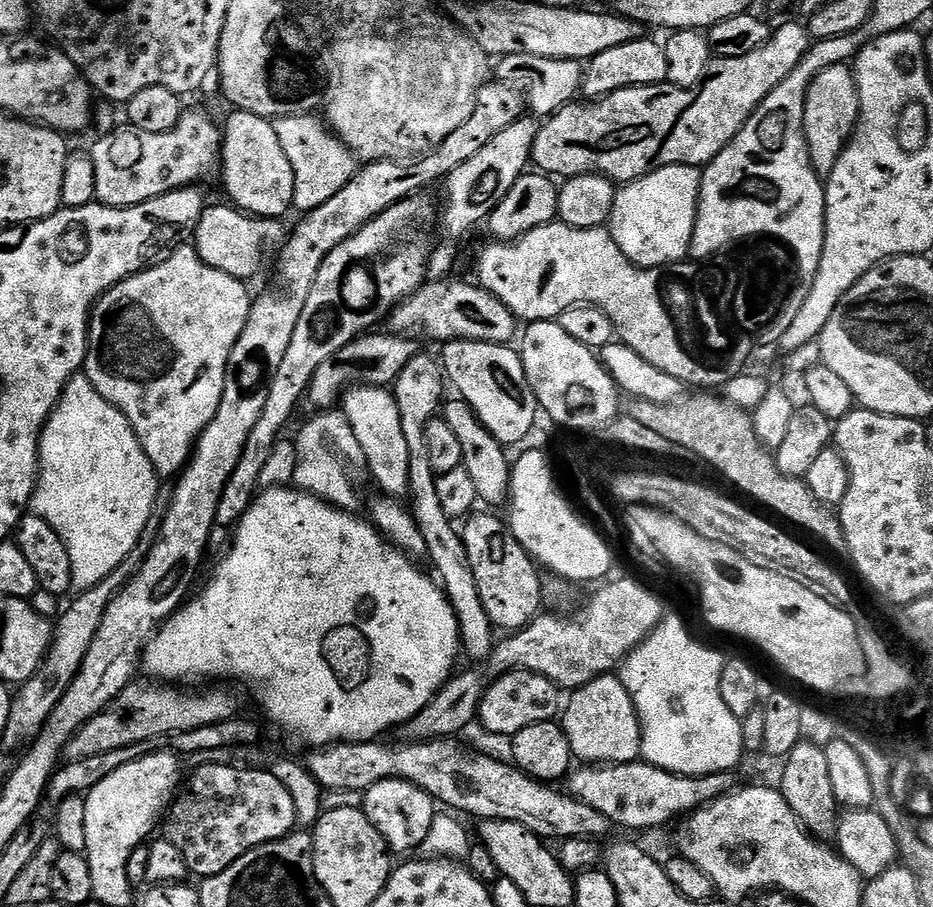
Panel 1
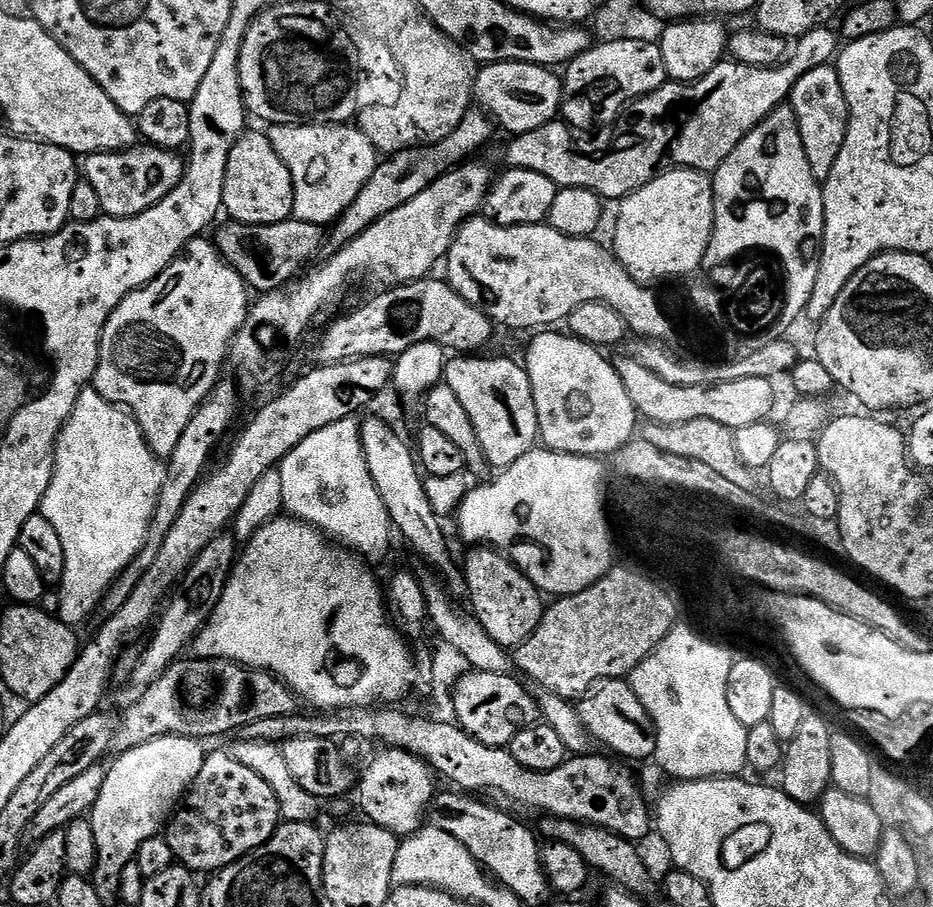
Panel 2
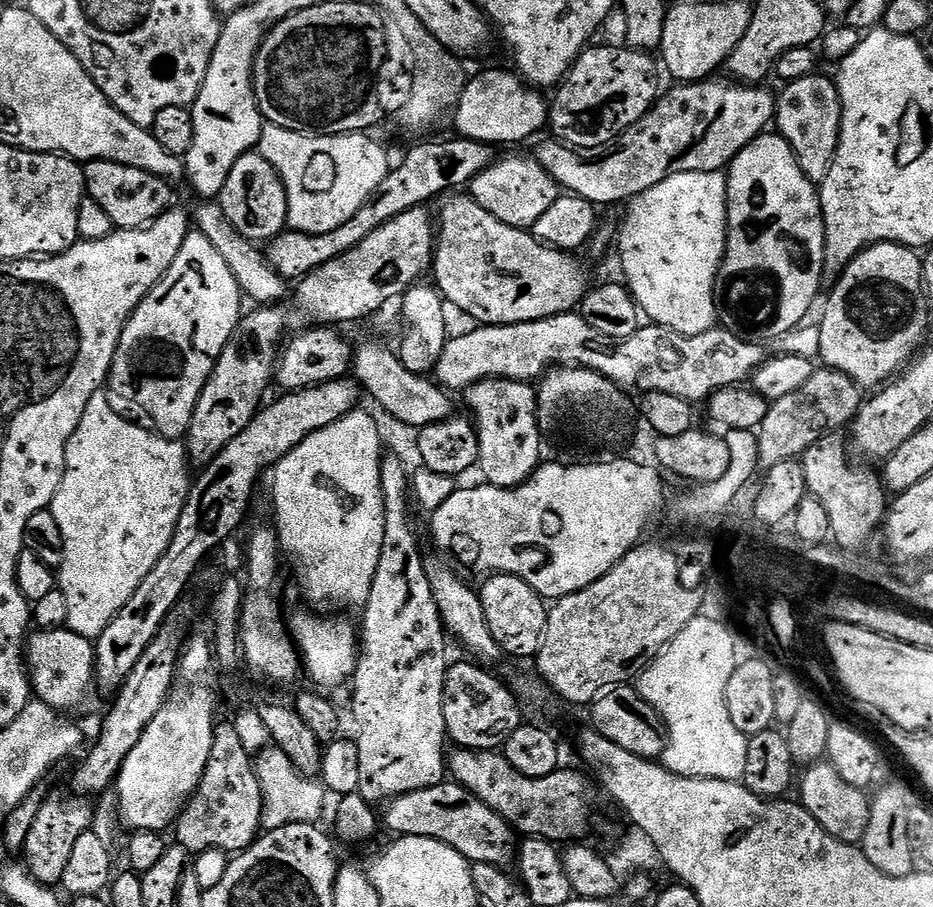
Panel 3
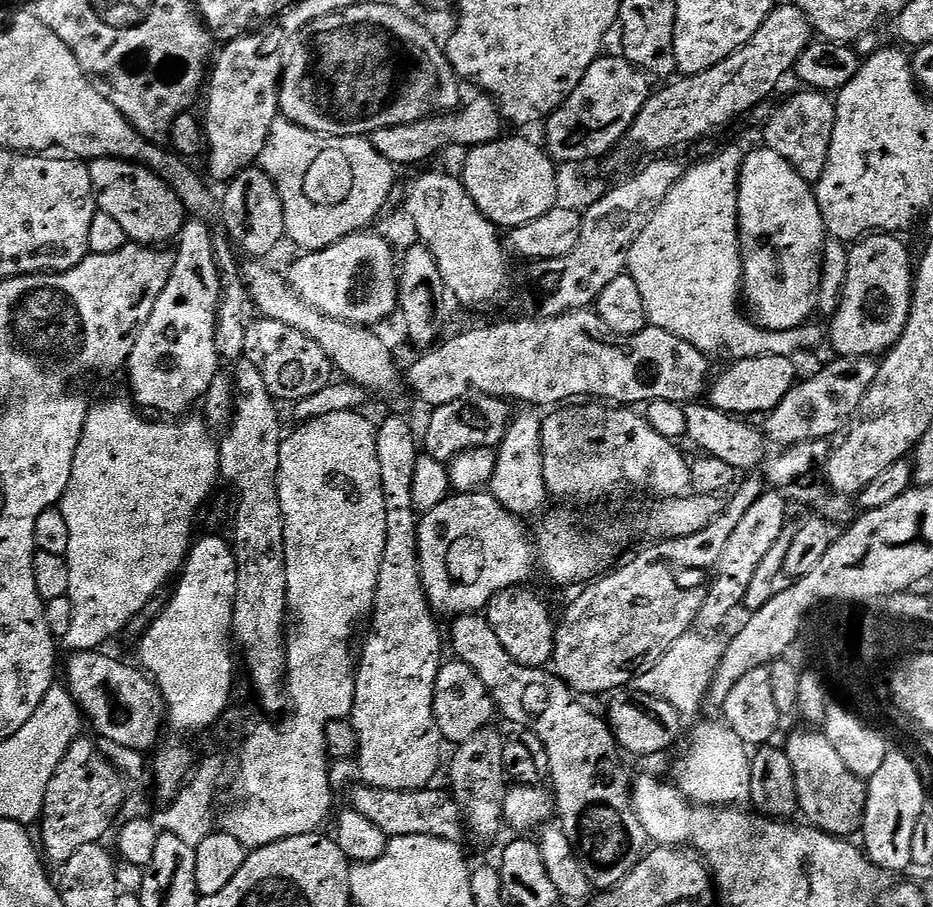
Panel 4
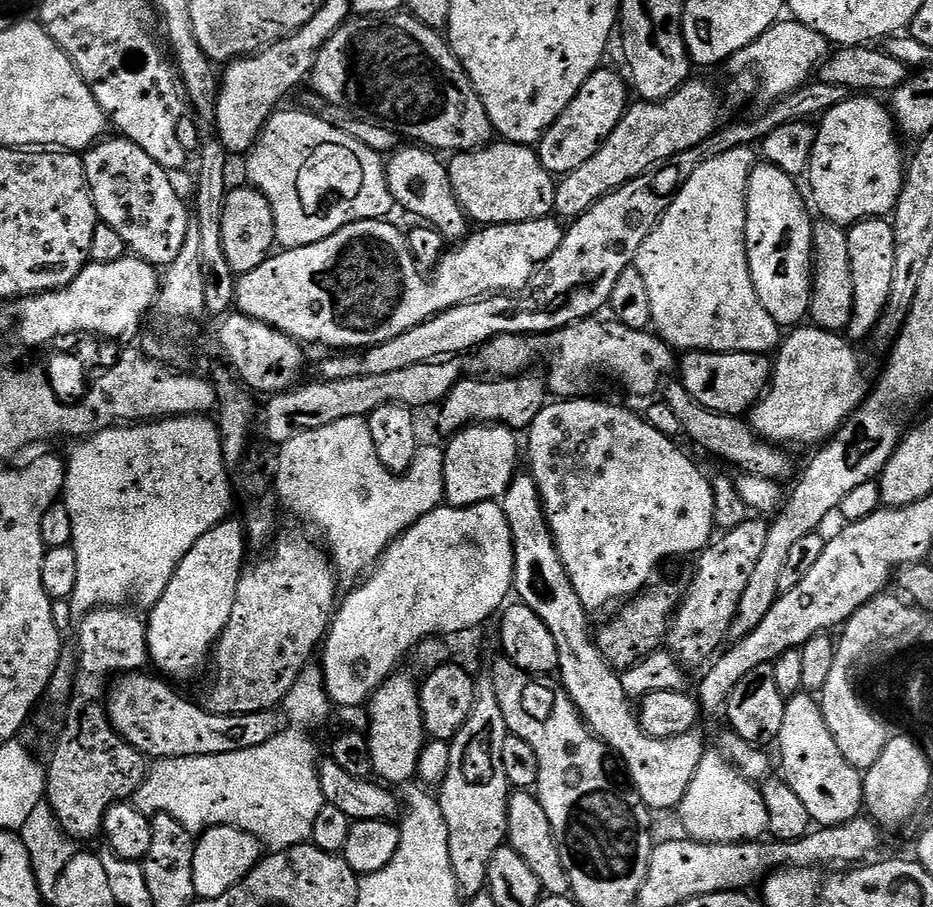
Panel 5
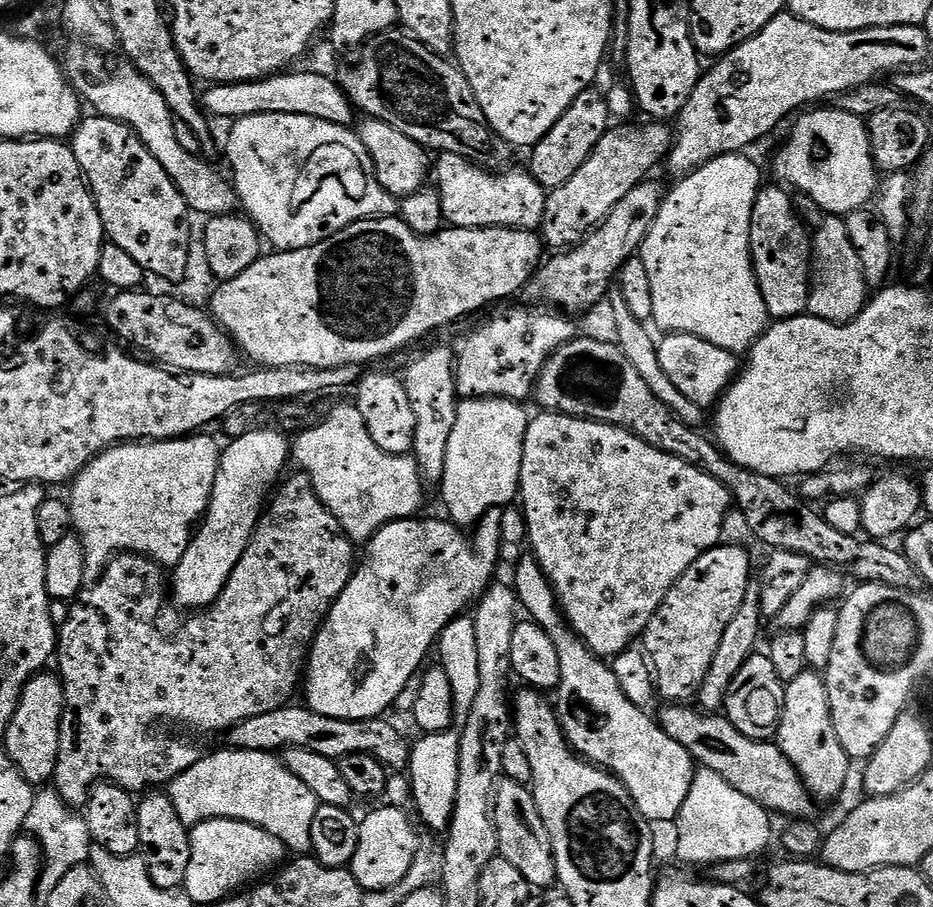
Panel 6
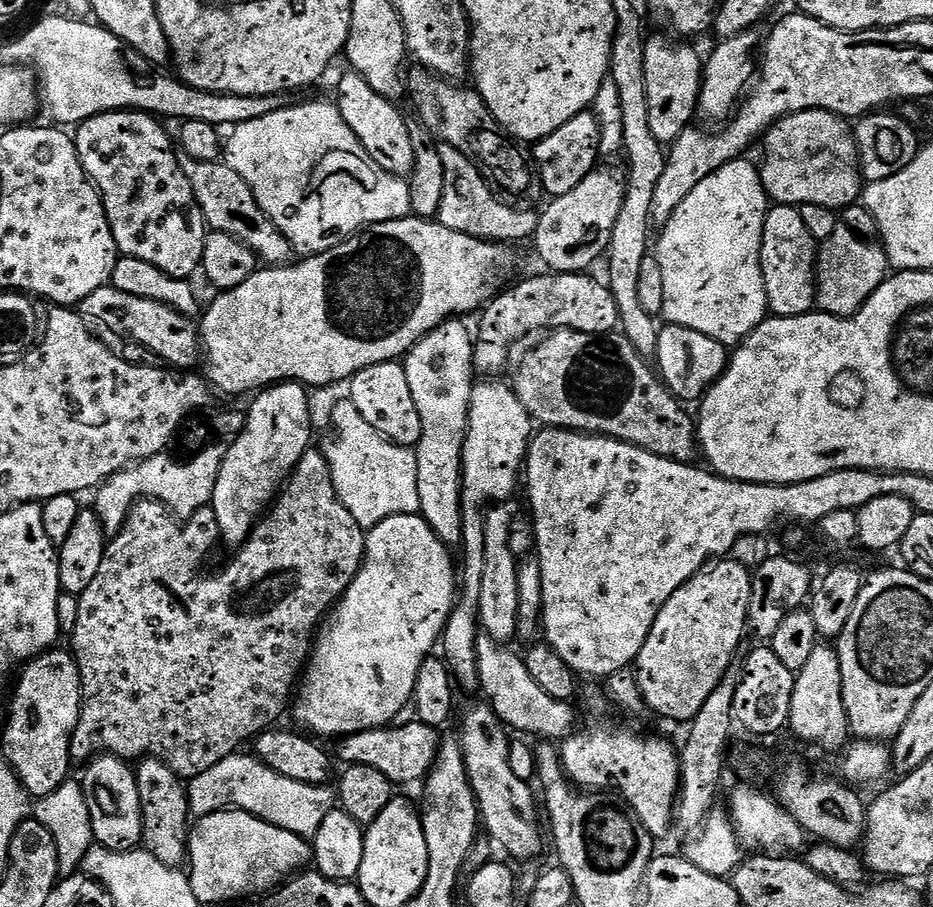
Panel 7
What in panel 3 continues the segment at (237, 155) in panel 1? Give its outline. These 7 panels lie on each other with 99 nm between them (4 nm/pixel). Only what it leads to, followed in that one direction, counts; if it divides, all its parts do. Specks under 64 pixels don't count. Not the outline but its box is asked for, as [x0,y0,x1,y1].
[218,151,288,242]

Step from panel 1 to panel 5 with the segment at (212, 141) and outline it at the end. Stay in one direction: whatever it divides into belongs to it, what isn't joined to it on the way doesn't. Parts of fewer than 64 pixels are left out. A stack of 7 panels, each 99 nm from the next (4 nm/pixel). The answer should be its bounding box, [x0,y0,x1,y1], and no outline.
[82,138,190,266]

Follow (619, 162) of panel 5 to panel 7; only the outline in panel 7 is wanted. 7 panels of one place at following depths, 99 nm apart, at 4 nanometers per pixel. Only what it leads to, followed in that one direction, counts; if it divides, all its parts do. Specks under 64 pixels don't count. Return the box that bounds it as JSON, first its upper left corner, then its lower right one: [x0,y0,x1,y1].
[534,166,625,274]

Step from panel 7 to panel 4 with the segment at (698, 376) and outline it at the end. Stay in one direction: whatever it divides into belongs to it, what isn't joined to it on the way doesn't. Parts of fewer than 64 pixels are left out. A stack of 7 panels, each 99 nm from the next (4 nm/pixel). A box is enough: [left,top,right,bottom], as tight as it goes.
[706,356,798,418]

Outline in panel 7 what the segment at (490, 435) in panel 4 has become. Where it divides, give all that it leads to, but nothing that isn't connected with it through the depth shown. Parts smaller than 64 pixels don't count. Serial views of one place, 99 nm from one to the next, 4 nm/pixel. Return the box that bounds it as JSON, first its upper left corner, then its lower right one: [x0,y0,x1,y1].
[472,272,617,374]

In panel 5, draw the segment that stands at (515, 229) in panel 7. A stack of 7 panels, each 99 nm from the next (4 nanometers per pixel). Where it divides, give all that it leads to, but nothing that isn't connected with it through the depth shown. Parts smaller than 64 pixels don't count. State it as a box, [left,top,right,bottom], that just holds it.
[446,142,557,225]

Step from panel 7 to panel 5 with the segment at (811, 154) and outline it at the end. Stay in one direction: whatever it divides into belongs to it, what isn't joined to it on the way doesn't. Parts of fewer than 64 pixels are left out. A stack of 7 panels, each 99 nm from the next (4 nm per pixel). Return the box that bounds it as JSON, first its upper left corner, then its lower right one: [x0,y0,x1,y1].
[806,96,906,226]

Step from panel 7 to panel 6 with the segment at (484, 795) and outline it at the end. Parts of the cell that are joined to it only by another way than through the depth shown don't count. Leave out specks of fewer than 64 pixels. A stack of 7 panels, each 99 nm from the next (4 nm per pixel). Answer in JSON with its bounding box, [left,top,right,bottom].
[494,779,557,889]

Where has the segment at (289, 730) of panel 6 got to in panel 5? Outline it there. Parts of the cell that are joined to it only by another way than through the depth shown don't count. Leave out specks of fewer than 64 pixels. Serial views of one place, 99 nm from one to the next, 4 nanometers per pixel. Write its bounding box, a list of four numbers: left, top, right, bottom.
[106,674,282,760]

